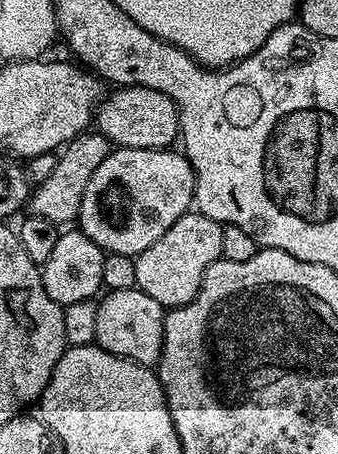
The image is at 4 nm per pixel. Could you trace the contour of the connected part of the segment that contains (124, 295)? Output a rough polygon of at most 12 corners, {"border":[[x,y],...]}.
{"border":[[137,288],[98,298],[94,344],[158,366],[165,306]]}

